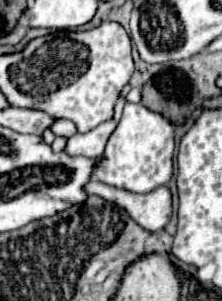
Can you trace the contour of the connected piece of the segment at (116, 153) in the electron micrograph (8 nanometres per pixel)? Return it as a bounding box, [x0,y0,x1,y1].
[91,103,175,193]

